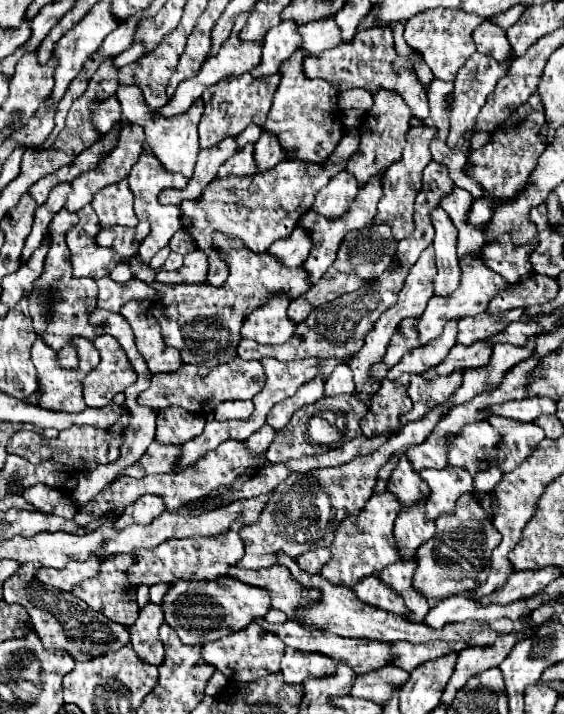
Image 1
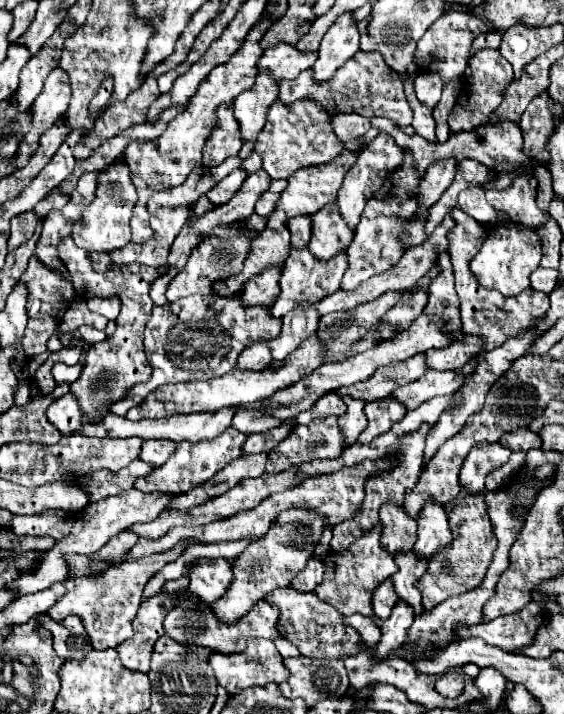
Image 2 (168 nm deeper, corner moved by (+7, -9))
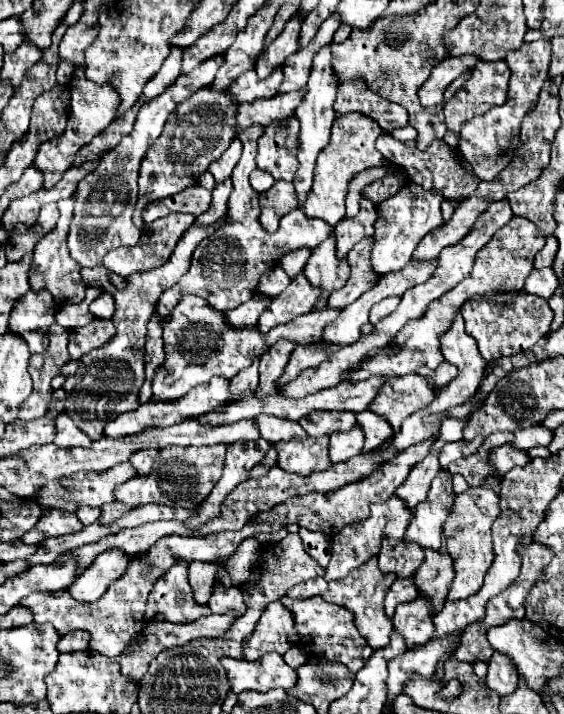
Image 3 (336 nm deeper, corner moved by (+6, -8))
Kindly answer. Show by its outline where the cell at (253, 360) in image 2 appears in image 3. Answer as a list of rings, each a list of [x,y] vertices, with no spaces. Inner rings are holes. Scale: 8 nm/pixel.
[[[256,357],[250,367],[242,369],[230,381],[230,391],[232,391],[232,399],[230,401],[238,401],[238,399],[244,399],[244,397],[254,393],[254,389],[258,387],[258,363],[260,363],[260,359]]]

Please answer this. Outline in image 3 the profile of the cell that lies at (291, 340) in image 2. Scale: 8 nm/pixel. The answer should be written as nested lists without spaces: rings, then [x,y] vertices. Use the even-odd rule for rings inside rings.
[[[282,339],[282,343],[274,343],[260,359],[260,385],[256,391],[256,397],[266,397],[270,393],[276,391],[276,379],[282,375],[284,365],[290,359],[290,353],[294,351],[294,347],[290,347],[294,343],[286,343],[286,339]]]

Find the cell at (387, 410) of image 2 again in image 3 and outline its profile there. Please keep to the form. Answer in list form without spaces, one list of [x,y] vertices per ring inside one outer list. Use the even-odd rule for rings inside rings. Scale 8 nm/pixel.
[[[360,411],[356,415],[358,423],[362,425],[362,431],[366,435],[366,441],[364,441],[364,453],[380,447],[386,439],[390,439],[394,435],[392,427],[386,423],[386,419],[382,419],[380,415],[374,415],[372,411]]]

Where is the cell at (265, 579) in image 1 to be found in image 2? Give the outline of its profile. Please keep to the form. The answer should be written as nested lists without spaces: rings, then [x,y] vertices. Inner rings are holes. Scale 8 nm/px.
[[[277,588],[277,592],[267,596],[269,604],[275,604],[281,608],[281,622],[279,632],[293,642],[303,656],[309,658],[347,658],[355,656],[365,648],[359,632],[343,622],[343,616],[331,606],[323,604],[313,592],[293,592],[293,588]]]

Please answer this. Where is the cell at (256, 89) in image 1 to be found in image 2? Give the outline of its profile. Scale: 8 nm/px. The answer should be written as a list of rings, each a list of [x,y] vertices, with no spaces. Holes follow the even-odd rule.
[[[221,108],[219,124],[213,128],[205,148],[203,148],[203,164],[213,168],[223,160],[237,156],[241,148],[241,134],[237,132],[237,120],[233,116],[233,108]]]

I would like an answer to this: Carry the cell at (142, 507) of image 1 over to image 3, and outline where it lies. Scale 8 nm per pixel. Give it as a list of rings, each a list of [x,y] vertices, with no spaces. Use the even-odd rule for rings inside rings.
[[[106,551],[98,555],[98,559],[94,559],[94,563],[70,585],[70,595],[82,603],[100,599],[106,593],[108,585],[124,575],[128,561],[130,557],[122,551]]]

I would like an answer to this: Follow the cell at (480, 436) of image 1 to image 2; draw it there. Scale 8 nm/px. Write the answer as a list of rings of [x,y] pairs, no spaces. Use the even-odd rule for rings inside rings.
[[[481,442],[475,444],[465,458],[465,464],[459,474],[459,482],[467,492],[483,492],[485,490],[485,476],[497,468],[501,468],[511,456],[509,448],[501,444]]]

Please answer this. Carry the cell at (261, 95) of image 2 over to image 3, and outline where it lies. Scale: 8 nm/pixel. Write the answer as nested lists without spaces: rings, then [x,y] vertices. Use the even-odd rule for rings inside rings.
[[[254,125],[254,127],[246,127],[246,131],[238,133],[238,139],[242,141],[244,149],[242,149],[242,157],[232,173],[234,191],[228,201],[228,225],[220,227],[214,235],[210,235],[210,239],[206,239],[206,241],[202,241],[202,245],[198,245],[198,249],[192,255],[190,271],[174,287],[170,287],[170,291],[162,293],[162,297],[158,299],[158,305],[156,305],[162,319],[166,319],[170,315],[174,305],[186,293],[204,297],[214,309],[218,309],[222,313],[246,303],[256,291],[258,277],[266,269],[278,265],[280,257],[284,257],[290,251],[302,249],[302,247],[316,247],[332,231],[332,227],[326,221],[308,217],[301,208],[296,208],[286,214],[280,220],[279,230],[275,233],[268,233],[262,227],[258,193],[252,191],[252,185],[248,181],[250,173],[256,169],[256,143],[258,143],[258,137],[262,135],[262,131],[264,131],[264,127]],[[214,237],[222,239],[222,243],[214,243]]]

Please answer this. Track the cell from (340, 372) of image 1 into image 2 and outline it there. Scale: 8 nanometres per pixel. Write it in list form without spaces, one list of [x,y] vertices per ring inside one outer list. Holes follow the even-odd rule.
[[[331,392],[331,394],[321,396],[309,410],[297,414],[295,422],[297,424],[309,424],[315,418],[327,418],[327,416],[337,416],[339,418],[339,416],[345,414],[345,410],[347,410],[345,402],[337,400],[337,396],[333,396],[333,392]]]

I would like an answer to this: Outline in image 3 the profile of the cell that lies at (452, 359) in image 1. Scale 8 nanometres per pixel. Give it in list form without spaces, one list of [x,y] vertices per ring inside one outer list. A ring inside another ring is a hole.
[[[410,373],[404,377],[390,377],[380,387],[368,409],[384,415],[392,429],[398,431],[410,413],[430,405],[434,397],[434,391],[430,391],[430,379],[422,379],[418,373]]]

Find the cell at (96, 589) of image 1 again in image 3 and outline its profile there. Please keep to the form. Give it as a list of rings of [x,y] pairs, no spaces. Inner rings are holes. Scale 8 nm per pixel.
[[[266,523],[246,525],[246,527],[242,527],[242,531],[224,531],[224,533],[204,535],[204,537],[166,535],[158,543],[154,543],[154,547],[150,551],[134,555],[130,559],[130,565],[128,565],[126,573],[122,575],[122,579],[114,581],[108,587],[108,591],[102,595],[102,599],[98,599],[94,603],[78,603],[72,599],[72,595],[68,591],[60,591],[60,595],[54,591],[42,591],[42,593],[28,595],[26,599],[22,599],[20,605],[30,607],[30,611],[34,613],[34,623],[38,623],[38,625],[52,623],[60,635],[72,633],[76,629],[88,631],[92,635],[92,639],[90,639],[92,651],[98,651],[108,657],[116,657],[124,651],[126,643],[142,631],[146,597],[152,591],[152,585],[158,581],[158,577],[162,577],[162,571],[166,571],[166,567],[170,567],[170,563],[174,563],[174,559],[186,559],[186,563],[190,563],[194,559],[214,561],[216,557],[230,557],[242,539],[252,537],[258,531],[268,533],[270,527]]]

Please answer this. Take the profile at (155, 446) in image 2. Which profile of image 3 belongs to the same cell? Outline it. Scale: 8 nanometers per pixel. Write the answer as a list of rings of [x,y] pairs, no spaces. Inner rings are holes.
[[[146,449],[146,451],[136,451],[132,457],[130,457],[130,463],[134,465],[136,473],[138,475],[148,475],[152,471],[152,465],[156,461],[156,457],[160,455],[160,451],[154,451],[154,449]]]

